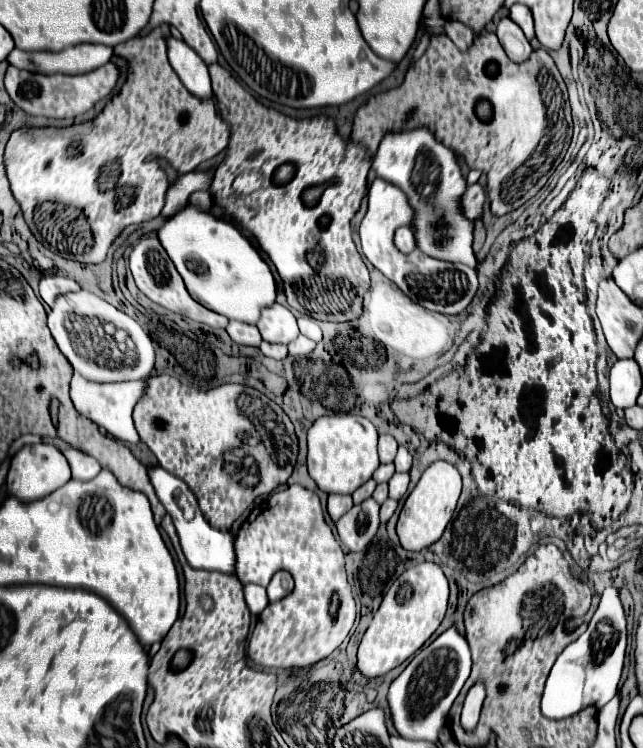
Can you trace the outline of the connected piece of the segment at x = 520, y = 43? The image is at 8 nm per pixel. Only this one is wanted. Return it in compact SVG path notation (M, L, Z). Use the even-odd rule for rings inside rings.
M501 18L497 26L497 38L513 62L523 62L529 58L531 44L511 18Z

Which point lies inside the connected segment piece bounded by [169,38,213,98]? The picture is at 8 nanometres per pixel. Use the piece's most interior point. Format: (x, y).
(191, 70)

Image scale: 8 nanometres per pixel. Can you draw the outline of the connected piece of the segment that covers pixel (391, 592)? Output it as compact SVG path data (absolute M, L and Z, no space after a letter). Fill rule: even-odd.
M423 562L417 568L405 570L399 580L387 590L379 610L375 612L357 652L357 668L367 678L377 678L413 656L439 628L447 606L449 586L443 570L433 562Z

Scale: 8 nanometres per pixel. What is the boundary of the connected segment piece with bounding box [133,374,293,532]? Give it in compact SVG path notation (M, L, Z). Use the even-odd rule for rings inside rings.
M157 374L149 376L145 394L139 398L133 410L135 428L141 436L141 440L151 448L151 452L157 456L161 468L165 468L169 474L181 478L197 496L199 508L205 516L205 520L217 528L227 532L231 524L253 504L257 496L271 494L279 484L285 484L291 476L293 464L289 462L287 468L273 462L271 454L267 452L261 434L255 430L253 422L243 416L237 408L237 396L243 392L245 386L241 384L223 384L211 390L202 391L189 388L181 384L177 378L169 374Z

